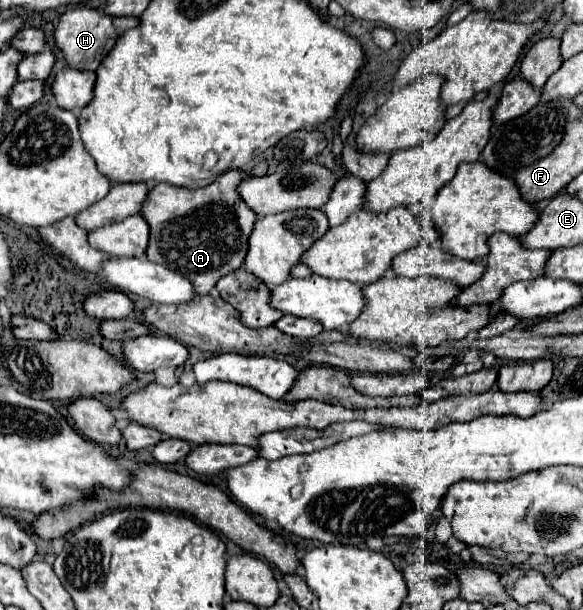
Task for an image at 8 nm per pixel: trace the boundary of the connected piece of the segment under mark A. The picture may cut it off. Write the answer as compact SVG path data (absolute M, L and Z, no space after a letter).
M260 162L250 170L230 170L206 188L178 188L170 184L156 184L142 208L142 216L150 224L148 260L186 274L186 278L198 286L198 294L210 294L218 278L238 270L244 264L248 238L258 218L244 204L236 188L242 178L264 176L266 170L266 162Z

